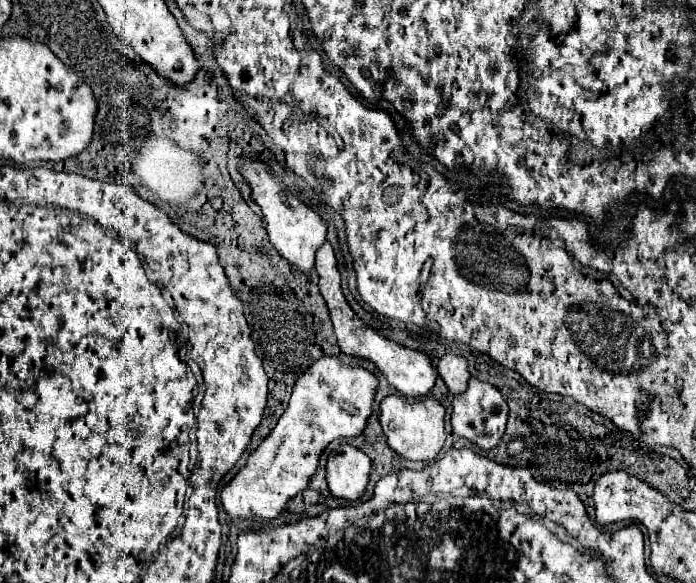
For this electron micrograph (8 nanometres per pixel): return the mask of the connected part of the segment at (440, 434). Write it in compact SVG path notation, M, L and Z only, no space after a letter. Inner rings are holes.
M387 396L379 404L379 422L387 444L407 460L431 462L441 452L445 442L445 408L435 398L409 400L405 396Z

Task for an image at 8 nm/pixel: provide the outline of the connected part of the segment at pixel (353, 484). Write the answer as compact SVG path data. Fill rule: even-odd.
M351 444L335 448L327 458L327 484L335 498L357 500L365 492L369 472L369 456Z

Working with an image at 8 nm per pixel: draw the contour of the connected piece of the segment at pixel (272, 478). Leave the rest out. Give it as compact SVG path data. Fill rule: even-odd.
M319 358L295 382L289 404L273 432L249 454L247 464L223 488L221 502L231 520L277 518L287 502L299 494L317 470L321 452L341 436L363 432L371 416L373 396L379 380L365 368L343 366L337 358Z

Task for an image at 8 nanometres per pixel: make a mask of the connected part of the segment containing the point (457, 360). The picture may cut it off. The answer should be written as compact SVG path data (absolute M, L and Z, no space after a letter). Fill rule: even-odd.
M443 356L437 364L437 372L443 378L443 382L447 384L449 392L453 394L461 394L467 388L467 380L471 378L469 370L467 370L467 360L461 356Z

